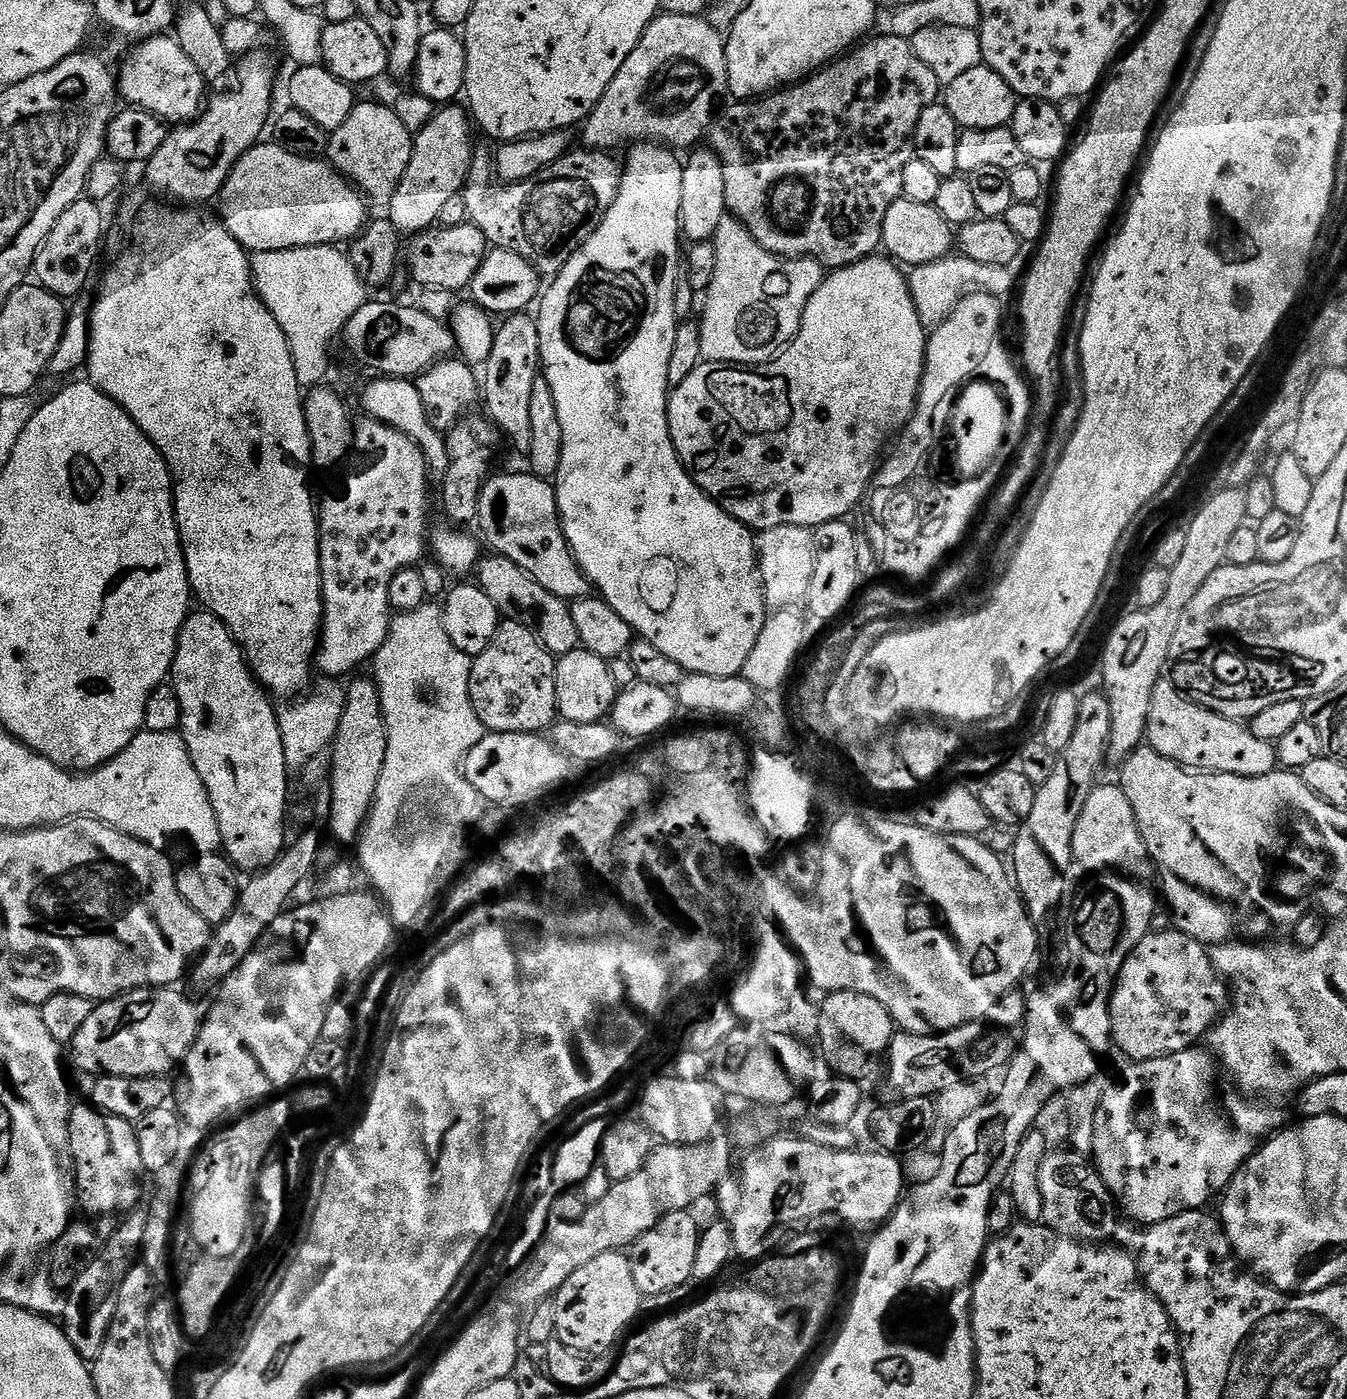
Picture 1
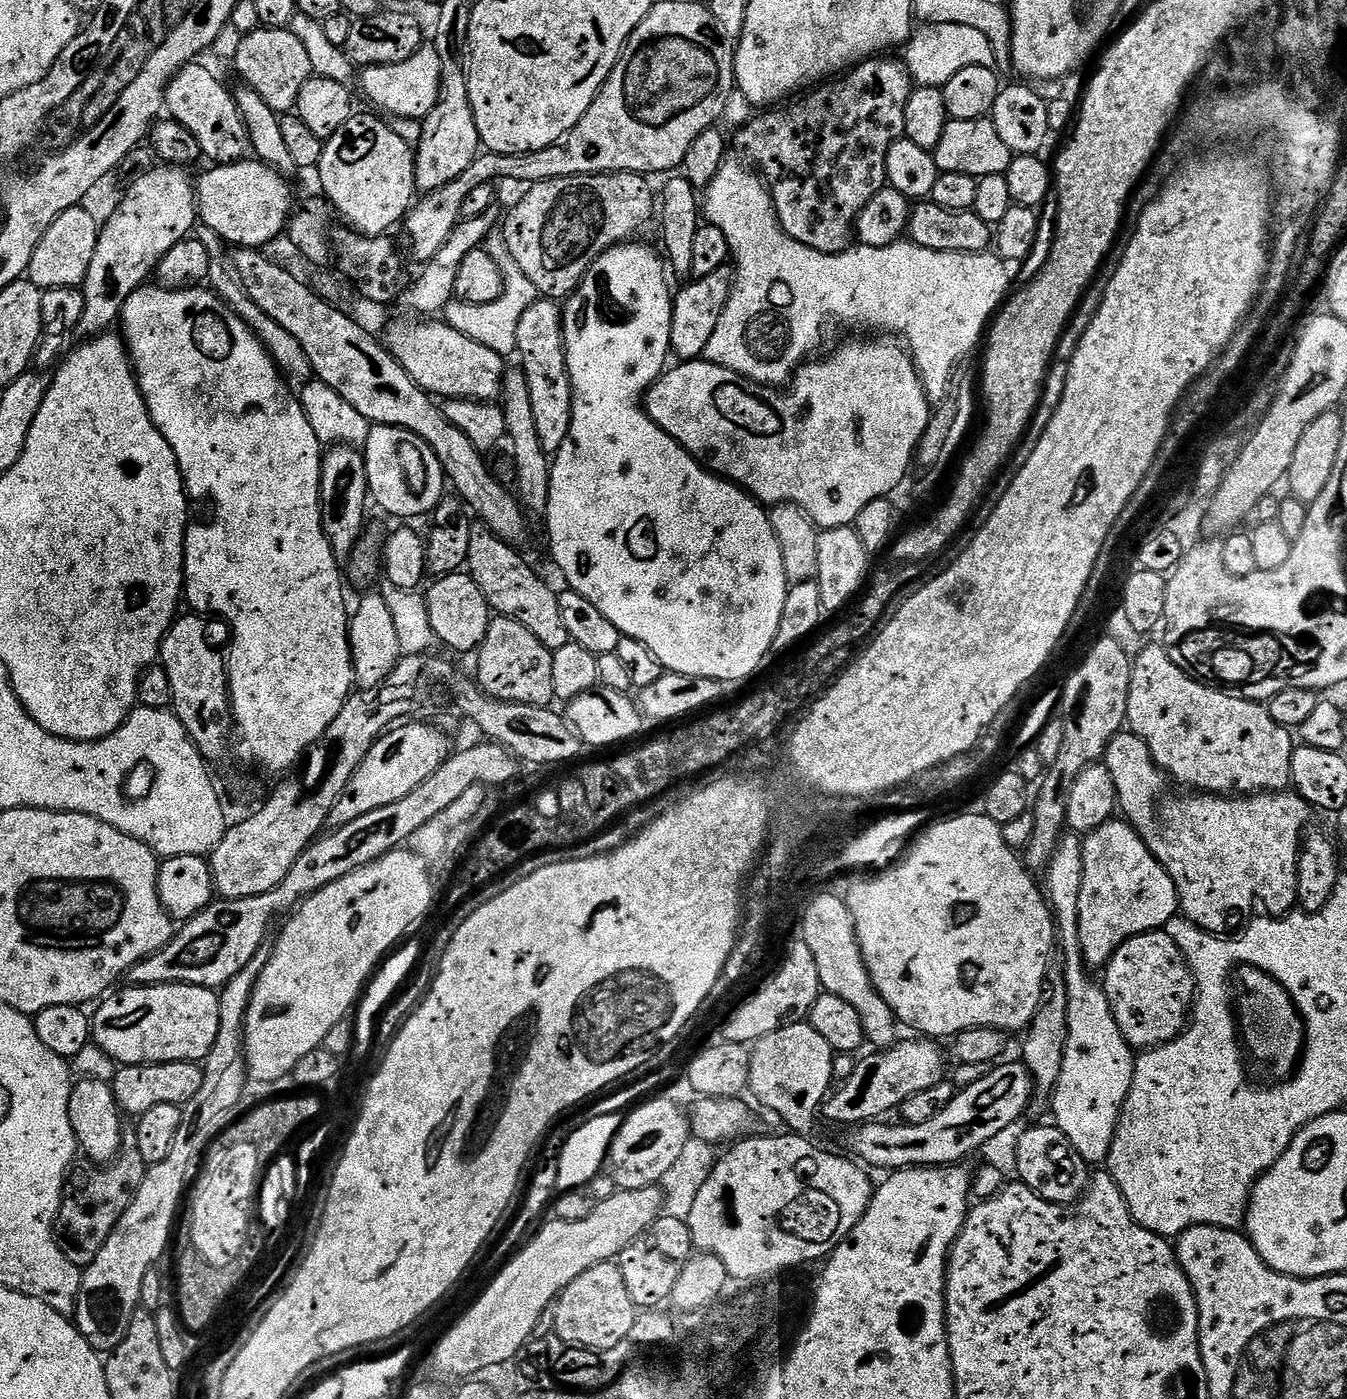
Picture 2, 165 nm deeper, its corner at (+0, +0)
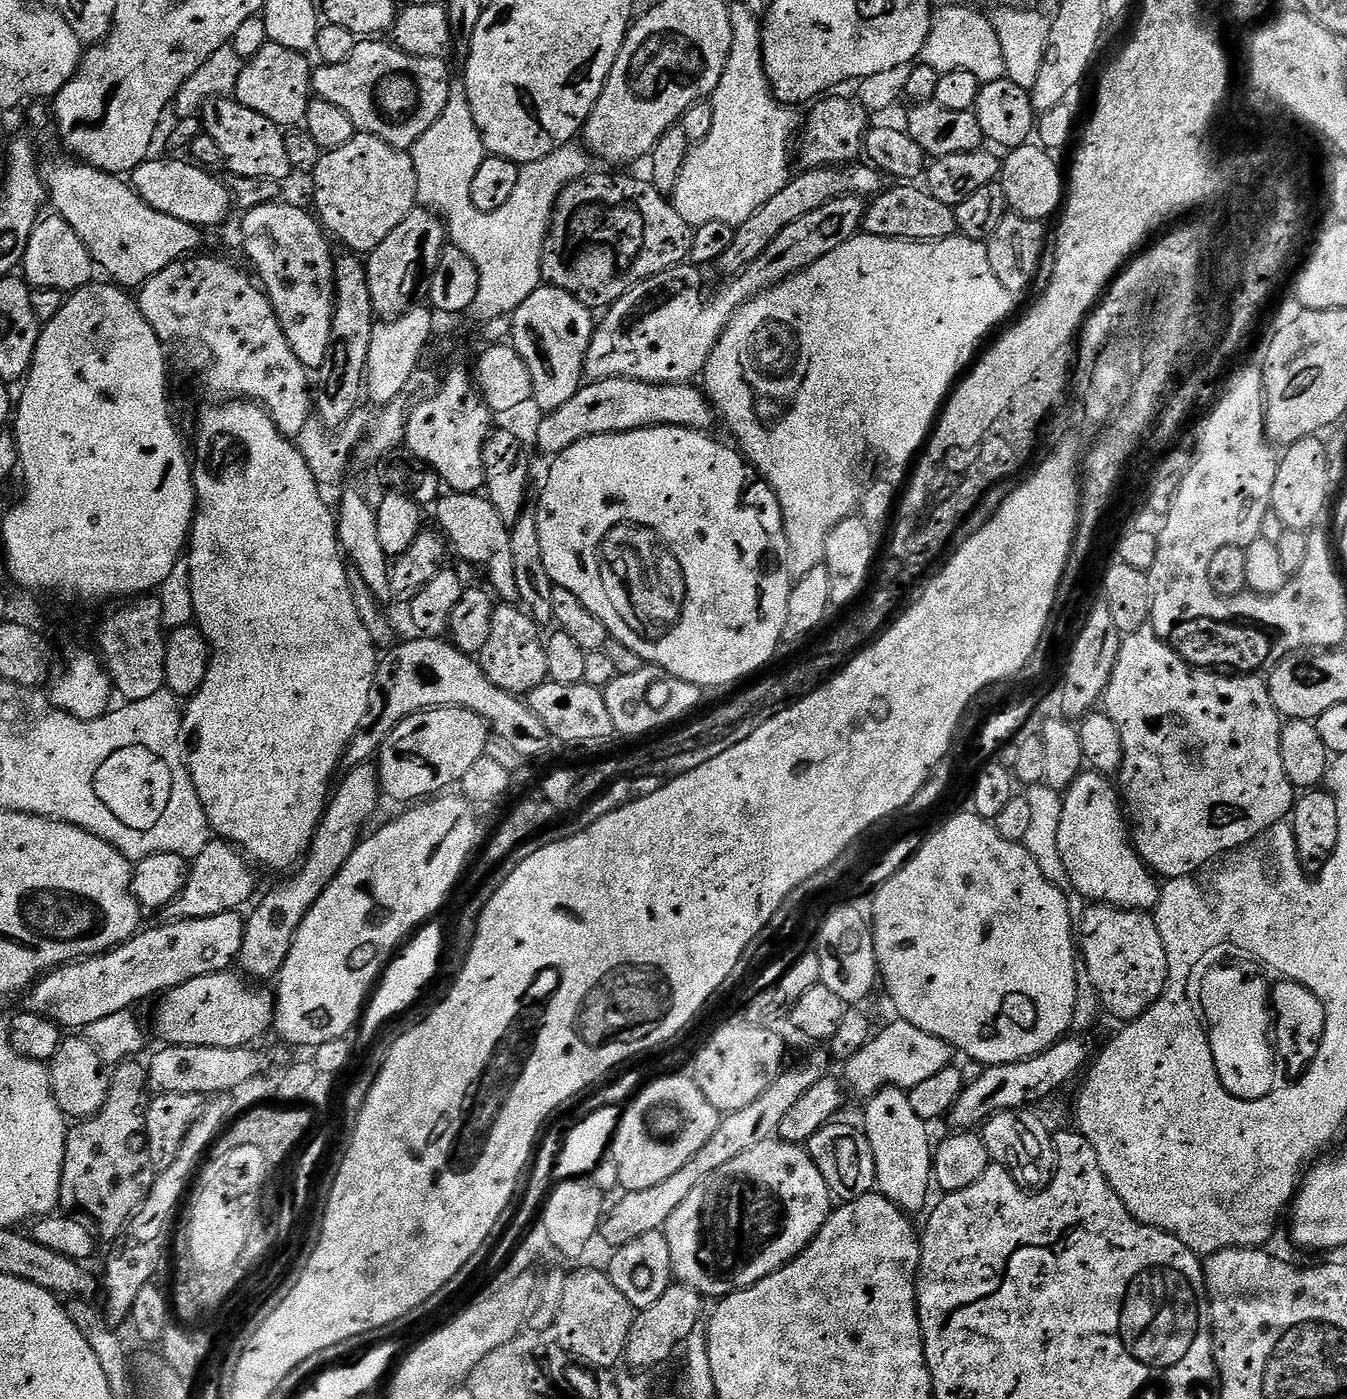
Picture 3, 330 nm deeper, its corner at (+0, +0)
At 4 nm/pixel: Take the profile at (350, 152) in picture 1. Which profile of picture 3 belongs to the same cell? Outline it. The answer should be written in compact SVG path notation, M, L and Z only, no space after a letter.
M360 132L350 138L346 146L325 151L320 157L316 171L311 173L310 180L316 187L315 211L321 225L333 237L336 235L344 243L345 249L356 254L367 254L382 246L386 234L390 234L390 230L394 230L394 226L398 226L398 222L405 220L418 206L418 178L414 174L411 155L403 148L390 146L382 138L371 136L369 132Z

